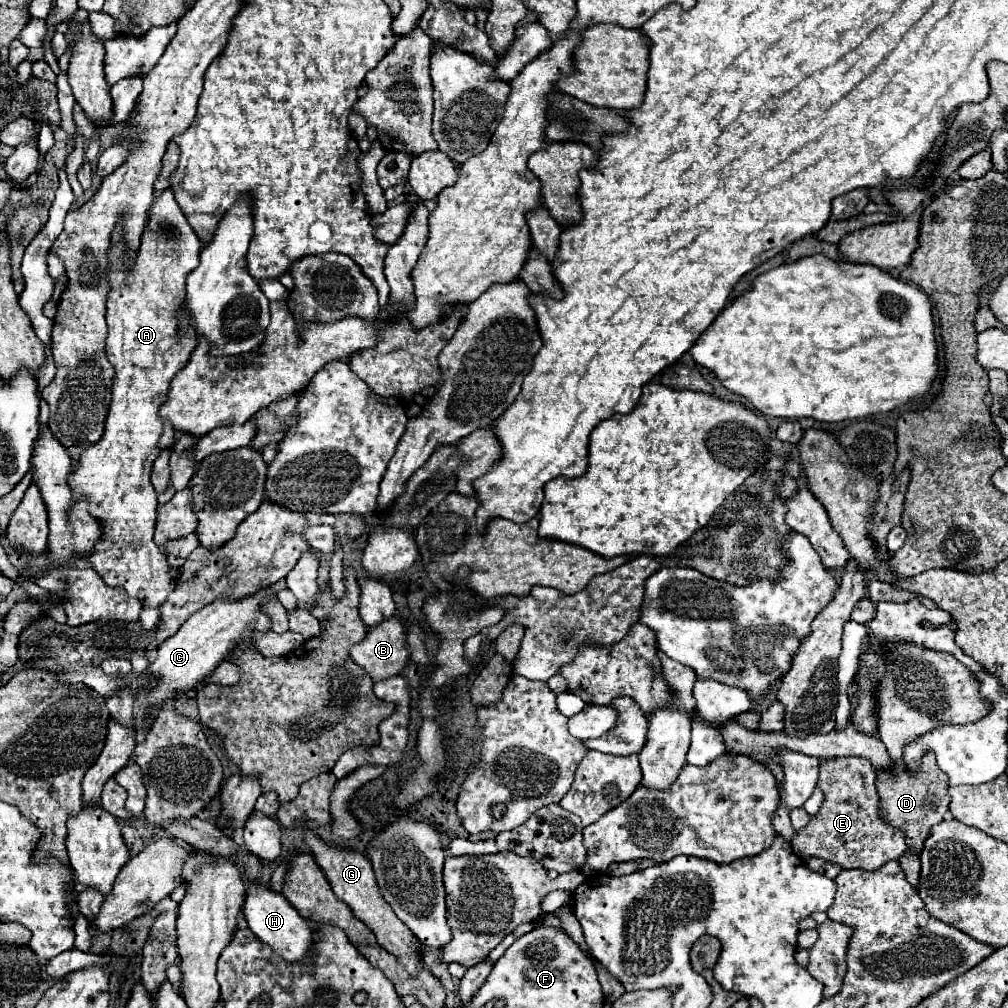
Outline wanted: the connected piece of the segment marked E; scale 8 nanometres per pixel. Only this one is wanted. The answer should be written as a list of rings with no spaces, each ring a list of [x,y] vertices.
[[[836,757],[836,759],[820,759],[820,775],[818,775],[818,787],[824,793],[824,801],[820,805],[820,811],[816,817],[810,819],[810,823],[800,829],[792,837],[792,849],[796,855],[800,855],[804,861],[810,857],[820,857],[832,863],[838,863],[842,869],[880,869],[884,863],[898,859],[902,853],[908,851],[906,837],[900,829],[888,825],[880,817],[880,797],[876,791],[876,767],[872,767],[870,759],[866,757]]]

